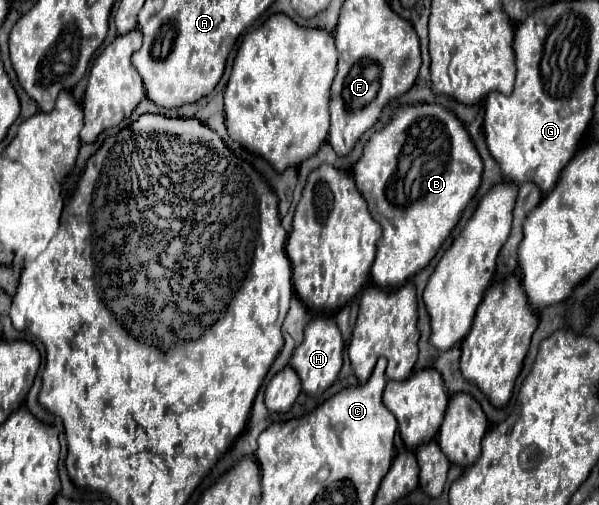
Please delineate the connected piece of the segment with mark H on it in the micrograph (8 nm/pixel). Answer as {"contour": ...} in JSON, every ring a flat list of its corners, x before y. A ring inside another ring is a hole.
{"contour":[[318,316,306,326,304,340,294,350,294,356,292,356,292,368,298,372,298,376,302,380,302,392,304,394,320,396,326,388,332,386,332,382,336,380,336,376,342,368,342,350,344,350,342,334,340,334,340,330,332,318]]}

